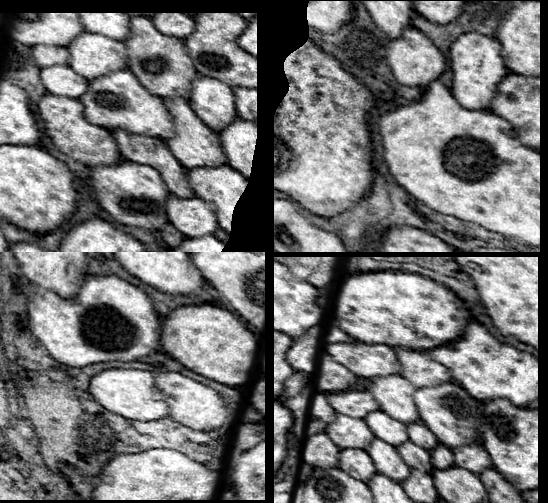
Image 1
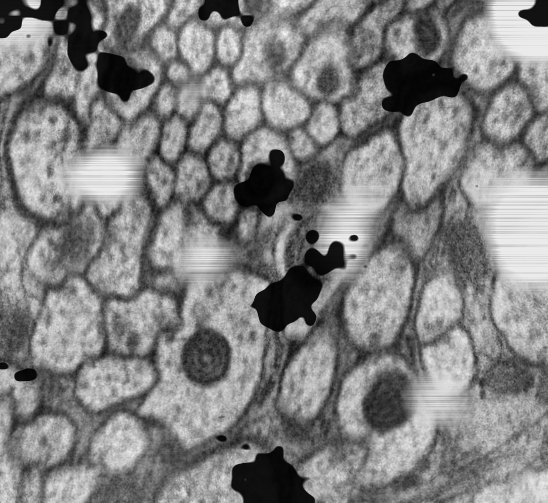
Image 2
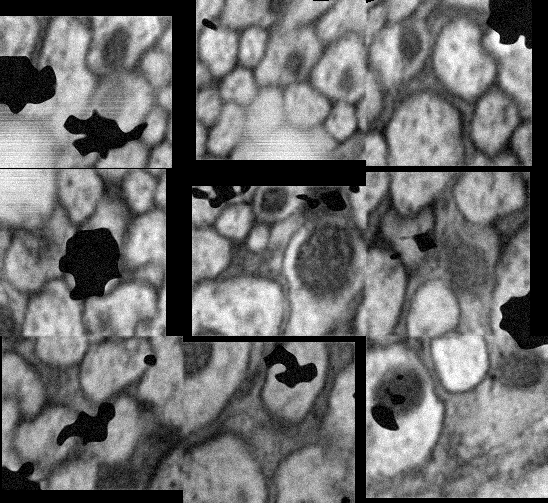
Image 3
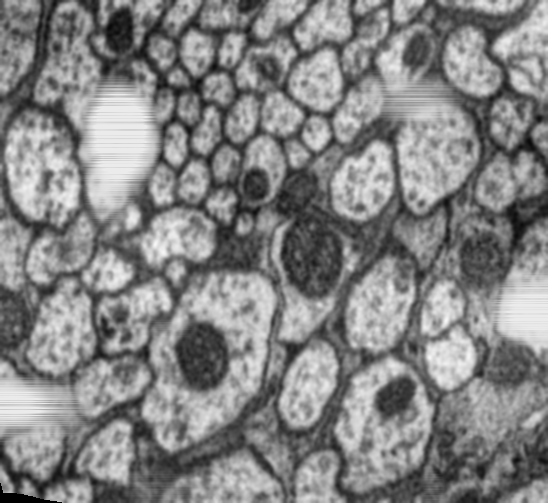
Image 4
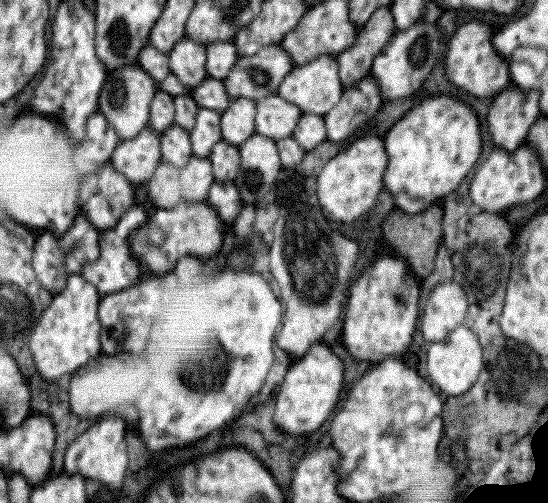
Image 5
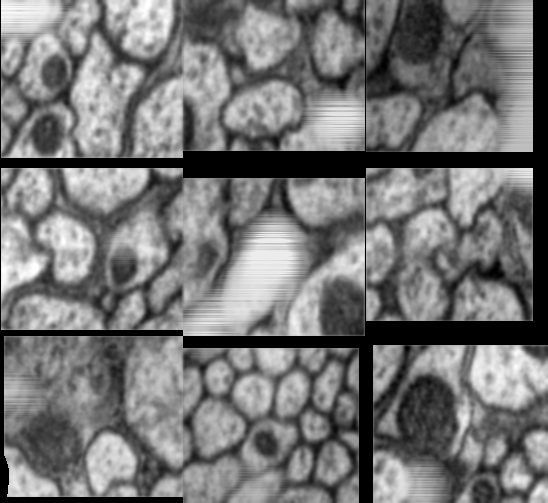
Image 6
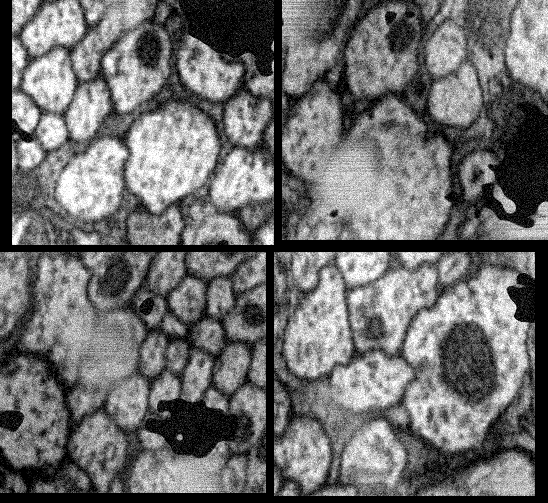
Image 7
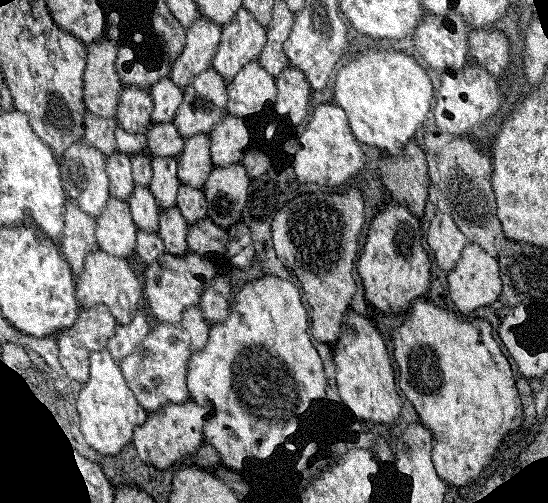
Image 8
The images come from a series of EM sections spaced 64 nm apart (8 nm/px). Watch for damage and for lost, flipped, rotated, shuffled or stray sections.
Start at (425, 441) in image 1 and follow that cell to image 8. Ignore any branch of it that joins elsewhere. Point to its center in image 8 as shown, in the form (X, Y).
(119, 169)

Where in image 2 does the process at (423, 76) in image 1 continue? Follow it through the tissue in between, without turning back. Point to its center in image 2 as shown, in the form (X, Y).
(119, 444)

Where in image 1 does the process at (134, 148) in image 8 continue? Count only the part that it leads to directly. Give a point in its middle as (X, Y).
(442, 457)

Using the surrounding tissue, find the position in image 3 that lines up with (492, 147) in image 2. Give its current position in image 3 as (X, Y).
(482, 154)

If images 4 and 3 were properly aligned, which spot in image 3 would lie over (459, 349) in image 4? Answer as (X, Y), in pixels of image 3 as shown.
(471, 350)

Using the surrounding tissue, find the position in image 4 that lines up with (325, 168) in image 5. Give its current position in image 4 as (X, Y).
(334, 174)

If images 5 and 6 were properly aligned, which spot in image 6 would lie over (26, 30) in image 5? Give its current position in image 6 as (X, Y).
(150, 144)

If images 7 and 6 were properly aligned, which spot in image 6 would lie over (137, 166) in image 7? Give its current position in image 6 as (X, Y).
(493, 138)

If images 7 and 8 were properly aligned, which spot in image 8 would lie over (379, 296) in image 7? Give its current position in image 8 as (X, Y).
(152, 354)

